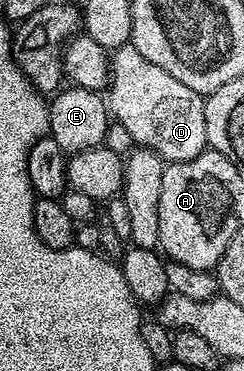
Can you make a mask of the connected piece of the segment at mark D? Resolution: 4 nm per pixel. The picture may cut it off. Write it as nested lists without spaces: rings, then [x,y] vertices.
[[[133,44],[122,45],[113,50],[110,75],[109,112],[115,122],[124,124],[126,130],[132,135],[135,146],[154,150],[168,163],[196,159],[196,155],[207,152],[208,142],[206,140],[206,120],[204,119],[206,103],[203,94],[192,91],[192,87],[184,87],[180,79],[156,67],[156,63],[148,63],[148,59],[144,59],[144,55],[140,55],[140,51],[136,51]]]

